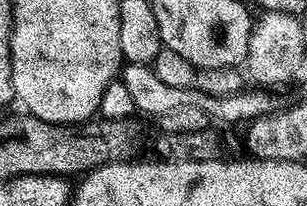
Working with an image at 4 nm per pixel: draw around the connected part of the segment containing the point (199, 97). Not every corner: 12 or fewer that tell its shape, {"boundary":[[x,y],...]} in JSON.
{"boundary":[[124,64],[136,110],[163,117],[196,105],[219,121],[250,123],[272,112],[266,88],[211,97],[169,87],[151,65]]}

